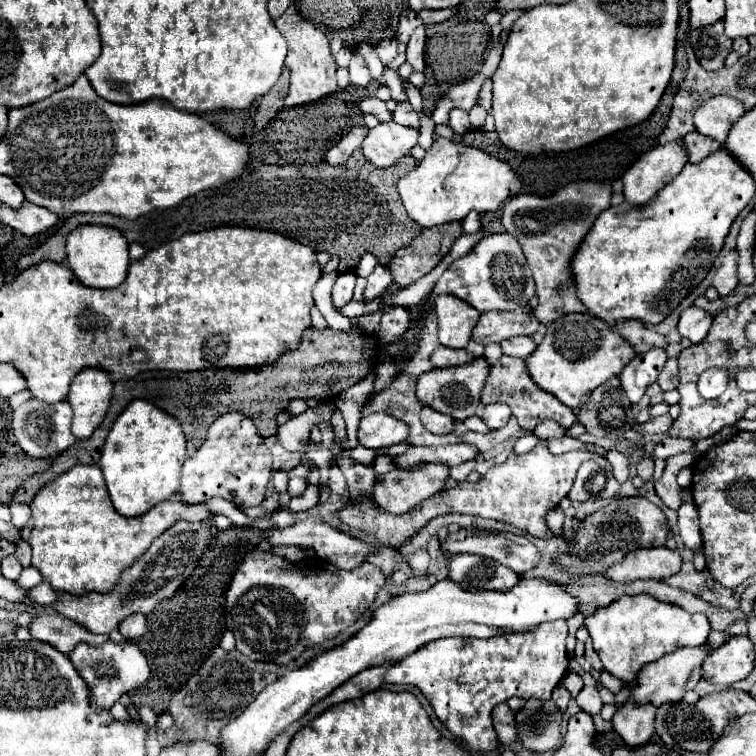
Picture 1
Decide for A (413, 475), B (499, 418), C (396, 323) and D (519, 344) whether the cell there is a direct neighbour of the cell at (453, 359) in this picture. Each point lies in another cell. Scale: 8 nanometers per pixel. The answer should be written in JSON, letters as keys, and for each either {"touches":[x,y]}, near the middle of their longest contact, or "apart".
{"A":"apart","B":"apart","C":"apart","D":"apart"}

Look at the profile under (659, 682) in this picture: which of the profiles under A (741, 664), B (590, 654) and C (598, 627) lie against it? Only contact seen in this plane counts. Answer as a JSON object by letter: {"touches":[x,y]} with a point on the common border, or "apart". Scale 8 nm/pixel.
{"A":{"touches":[702,664]},"B":"apart","C":{"touches":[667,653]}}

